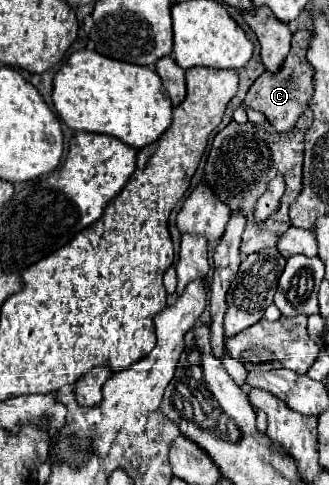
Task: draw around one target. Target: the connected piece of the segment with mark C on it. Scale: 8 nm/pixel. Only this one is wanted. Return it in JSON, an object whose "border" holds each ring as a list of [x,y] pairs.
{"border":[[[299,30],[297,34],[293,34],[293,40],[291,40],[291,52],[287,54],[281,70],[277,74],[269,74],[269,72],[263,72],[255,82],[253,86],[249,88],[247,96],[245,96],[245,102],[261,112],[273,126],[277,132],[289,132],[293,128],[293,124],[297,122],[297,118],[301,116],[301,112],[305,112],[305,108],[309,106],[309,100],[313,96],[313,68],[309,66],[305,54],[307,54],[307,48],[309,48],[309,36],[311,32],[307,30]]]}

